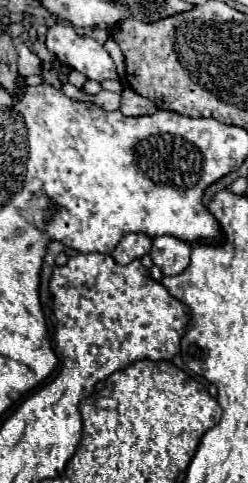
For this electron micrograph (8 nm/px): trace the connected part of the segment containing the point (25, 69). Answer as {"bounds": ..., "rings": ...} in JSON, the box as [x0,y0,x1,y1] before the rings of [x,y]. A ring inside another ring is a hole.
{"bounds":[17,44,41,77],"rings":[[[17,44],[17,52],[19,52],[18,72],[22,77],[41,74],[41,70],[39,70],[41,60],[25,44]]]}

